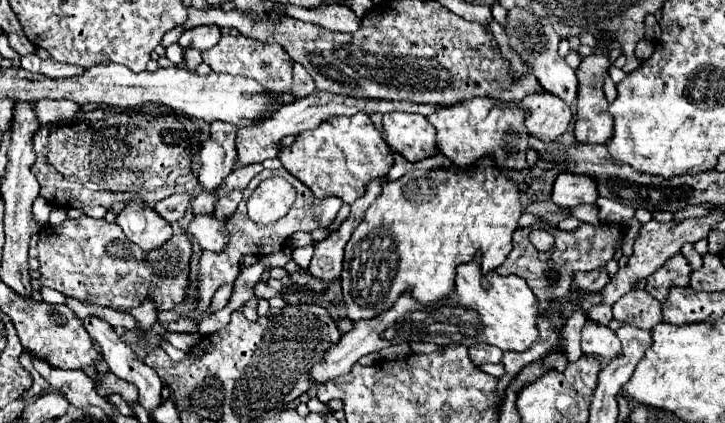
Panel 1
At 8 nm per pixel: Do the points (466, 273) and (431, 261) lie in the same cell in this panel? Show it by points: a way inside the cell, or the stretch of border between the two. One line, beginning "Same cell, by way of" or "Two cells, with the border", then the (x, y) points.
Two cells, with the border (430, 303), (444, 300), (455, 289), (457, 266), (472, 262), (477, 256), (480, 257), (481, 272), (485, 276), (489, 272), (495, 271)

